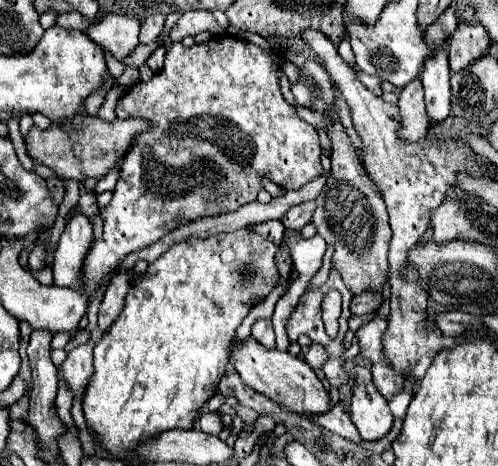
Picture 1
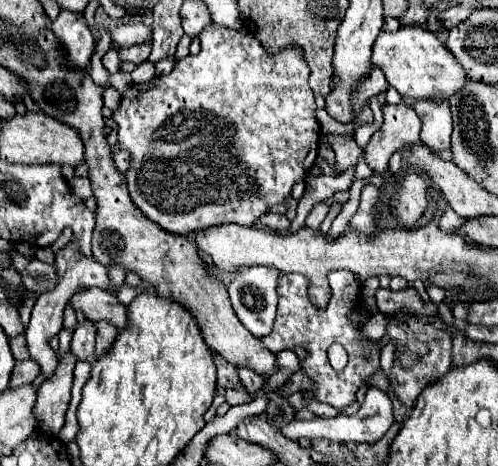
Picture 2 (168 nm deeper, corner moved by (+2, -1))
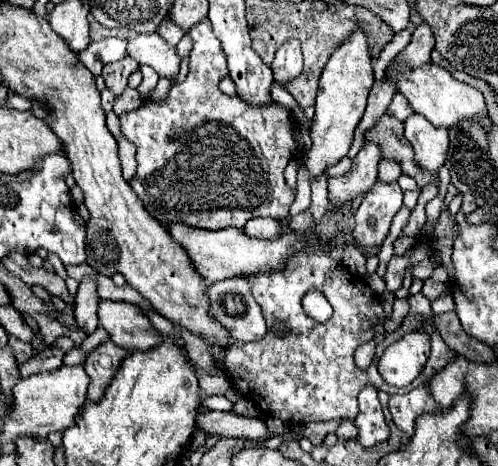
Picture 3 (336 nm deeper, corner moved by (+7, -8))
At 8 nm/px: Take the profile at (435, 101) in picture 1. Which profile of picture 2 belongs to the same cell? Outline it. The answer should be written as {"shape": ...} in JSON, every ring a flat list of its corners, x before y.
{"shape":[[416,101,414,111,422,119,420,139,432,151,450,149,450,133,452,133,452,119,448,103,434,103,434,101]]}

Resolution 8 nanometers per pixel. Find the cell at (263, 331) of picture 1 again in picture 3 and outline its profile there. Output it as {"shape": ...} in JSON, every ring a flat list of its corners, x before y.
{"shape":[[237,276,237,278,229,278,229,280,211,284,209,286,209,302,211,302,209,314,215,316,231,332,231,336,235,340,253,342,253,340,261,340,265,336,267,324,263,318,263,310,251,294,251,282,247,276]]}

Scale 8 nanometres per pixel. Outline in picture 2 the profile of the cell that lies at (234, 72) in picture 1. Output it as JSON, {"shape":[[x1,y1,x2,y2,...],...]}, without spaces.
{"shape":[[216,23,208,25,204,29,204,33,198,35,198,39,202,45,198,55,188,55,188,57,180,59,170,75,154,77,152,81,148,81,144,85,132,85,126,91,126,95,122,97,120,109,112,117,118,123,118,145,120,145,120,149,130,151,130,155,132,155,132,165,126,171,126,181,128,181,128,191,130,191,134,205,138,209,142,209,142,213,148,219,156,221,162,229,176,233,176,235,192,235,194,231,208,229,208,227,222,225,222,223,238,223,244,227,256,225,256,221,264,213,268,213,268,209,272,205,286,201,286,197,290,195,292,185,296,181,308,177,308,173,316,161,314,157,318,157,318,141,320,141,320,125,318,125,316,115,314,115,314,111,316,111,314,93,308,85,310,67,306,65,306,59,304,59,300,45,292,43,286,49,282,49,280,53,270,55,264,51,264,47,260,45,260,41,256,37,252,37,248,33,246,35,236,33,234,29,226,29,226,27,220,27]]}

